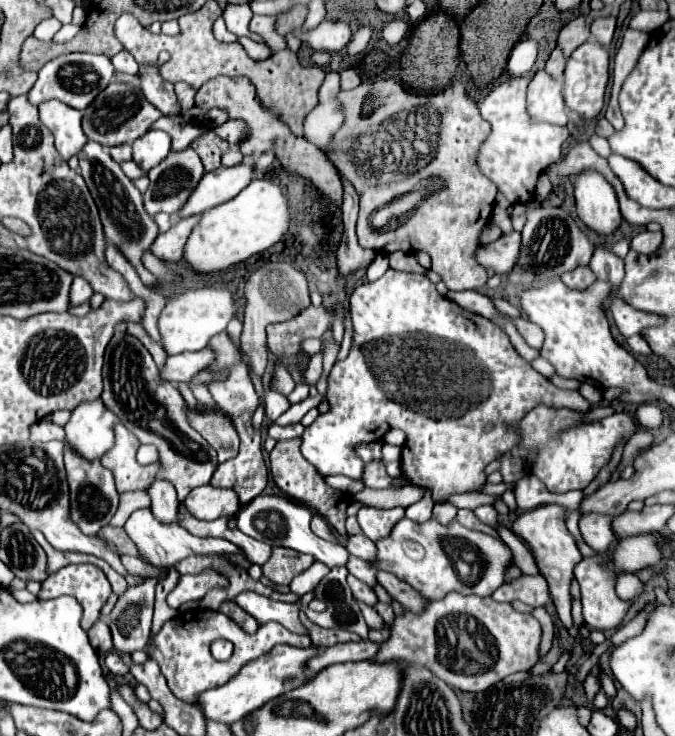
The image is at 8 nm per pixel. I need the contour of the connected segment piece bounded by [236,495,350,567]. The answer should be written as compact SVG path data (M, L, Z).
M258 495L252 501L242 505L242 509L236 517L236 525L242 533L246 533L258 541L264 541L272 547L288 547L298 553L310 553L316 557L316 561L322 561L328 567L346 565L348 557L350 557L346 547L340 543L332 543L332 541L324 541L324 539L316 537L310 529L310 519L312 519L312 511L298 501L292 501L284 495Z

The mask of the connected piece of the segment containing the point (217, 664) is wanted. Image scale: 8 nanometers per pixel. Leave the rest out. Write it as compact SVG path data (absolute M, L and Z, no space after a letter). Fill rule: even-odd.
M190 609L186 613L178 613L174 619L166 621L162 625L162 629L156 635L150 637L146 653L148 653L148 659L154 659L160 665L162 675L166 677L170 691L178 699L194 703L196 693L202 693L206 689L214 689L214 687L228 683L230 677L234 677L240 671L240 665L248 663L250 659L262 657L264 653L268 653L278 643L298 645L298 647L310 647L312 645L308 635L290 633L286 627L282 627L278 623L262 625L256 633L248 635L230 617L226 617L220 611ZM220 637L234 643L234 653L228 661L216 661L210 655L210 643L214 639L220 639Z

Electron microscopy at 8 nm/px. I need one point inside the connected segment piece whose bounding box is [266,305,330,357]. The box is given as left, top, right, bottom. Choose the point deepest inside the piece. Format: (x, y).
(284, 339)

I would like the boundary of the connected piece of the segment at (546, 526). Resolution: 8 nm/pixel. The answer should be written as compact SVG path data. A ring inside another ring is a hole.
M544 505L538 507L534 511L528 511L524 515L520 515L514 523L512 523L512 531L514 535L522 537L522 541L528 545L536 567L540 571L540 575L548 581L550 593L554 597L554 605L558 611L560 621L564 623L566 629L572 627L572 615L570 615L570 579L574 577L574 567L582 561L582 555L576 547L574 537L568 533L566 529L566 521L564 521L564 507L560 505Z

